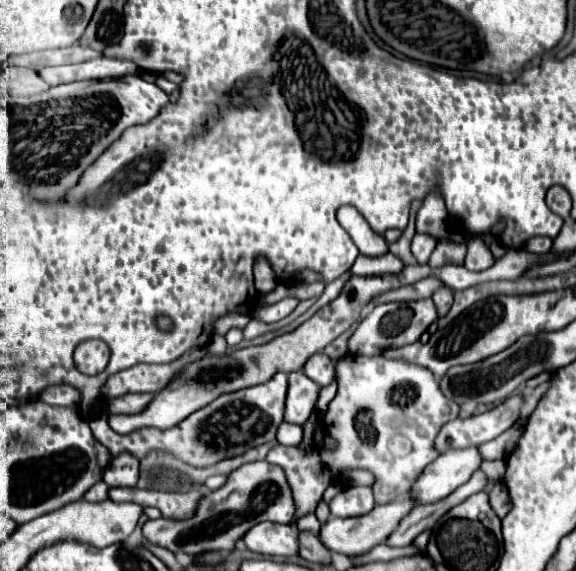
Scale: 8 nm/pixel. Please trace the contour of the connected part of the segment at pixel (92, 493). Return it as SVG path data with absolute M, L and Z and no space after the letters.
M97 482L95 486L89 488L89 492L85 494L85 500L89 502L101 502L101 500L107 500L107 490L109 486L105 482Z

